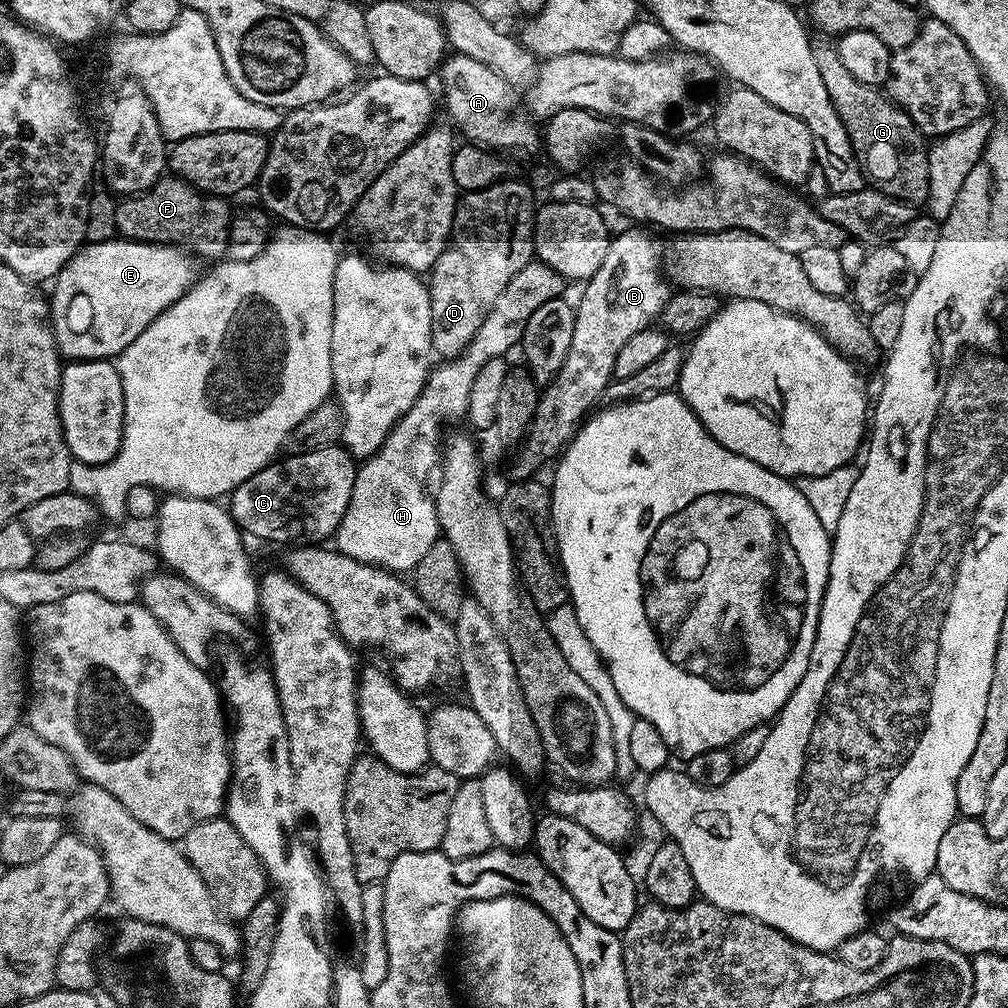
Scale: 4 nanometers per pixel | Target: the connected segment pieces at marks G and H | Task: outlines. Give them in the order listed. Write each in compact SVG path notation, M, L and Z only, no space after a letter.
M813 43L814 63L818 65L818 75L826 85L826 94L846 126L846 134L860 167L864 169L867 183L882 194L903 200L913 206L923 205L930 190L930 170L928 169L928 149L926 138L908 115L888 99L880 88L866 86L858 82L850 70L846 70L842 58L838 58L835 43Z
M539 262L522 266L522 270L518 270L518 274L510 278L506 290L502 290L502 294L498 294L495 302L483 313L470 346L466 346L466 350L462 350L458 358L437 363L429 371L428 380L420 391L420 397L414 402L414 406L410 406L410 410L406 410L403 418L392 427L386 442L382 442L380 449L357 467L350 506L346 506L346 514L334 533L335 551L363 564L386 568L389 572L397 574L408 574L416 569L418 562L422 562L426 550L430 550L430 546L434 546L434 542L442 536L436 513L436 502L430 495L427 484L428 475L431 472L433 475L437 471L442 459L444 424L450 423L451 420L463 421L467 417L470 386L474 383L478 370L482 370L482 366L486 366L490 358L507 357L508 351L515 344L517 347L523 341L524 328L528 324L530 314L534 314L534 310L538 310L538 306L542 306L545 302L560 300L563 297L564 287L566 287L564 277L558 275L550 266Z

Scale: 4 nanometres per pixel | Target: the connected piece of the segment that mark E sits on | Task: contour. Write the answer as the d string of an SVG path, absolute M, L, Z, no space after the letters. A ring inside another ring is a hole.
M115 239L85 243L51 285L52 329L56 349L65 361L119 357L154 318L181 300L198 279L197 257L177 245Z

